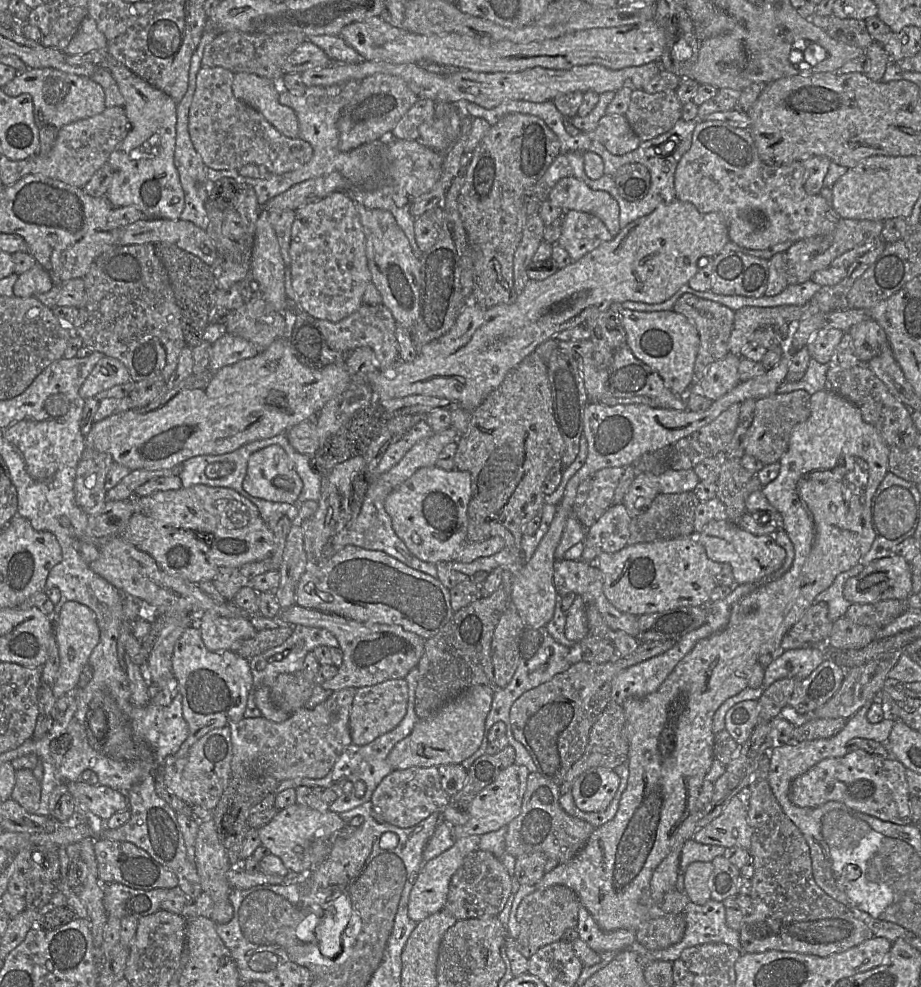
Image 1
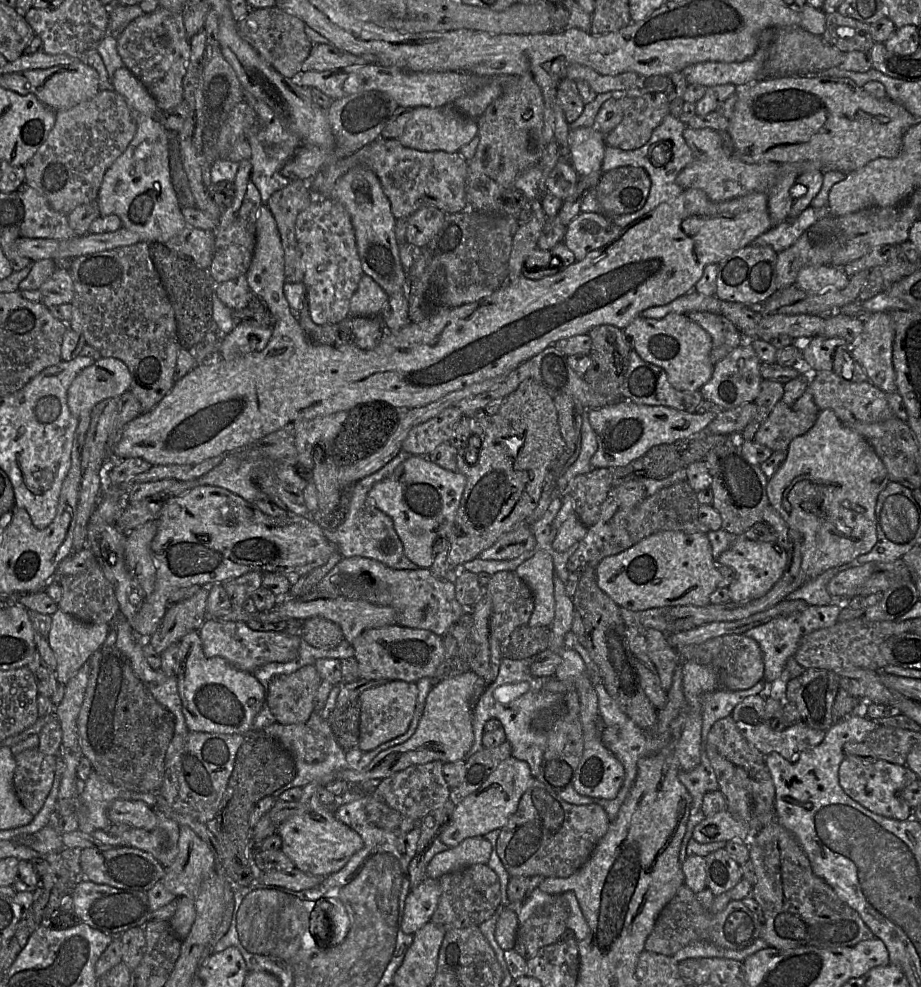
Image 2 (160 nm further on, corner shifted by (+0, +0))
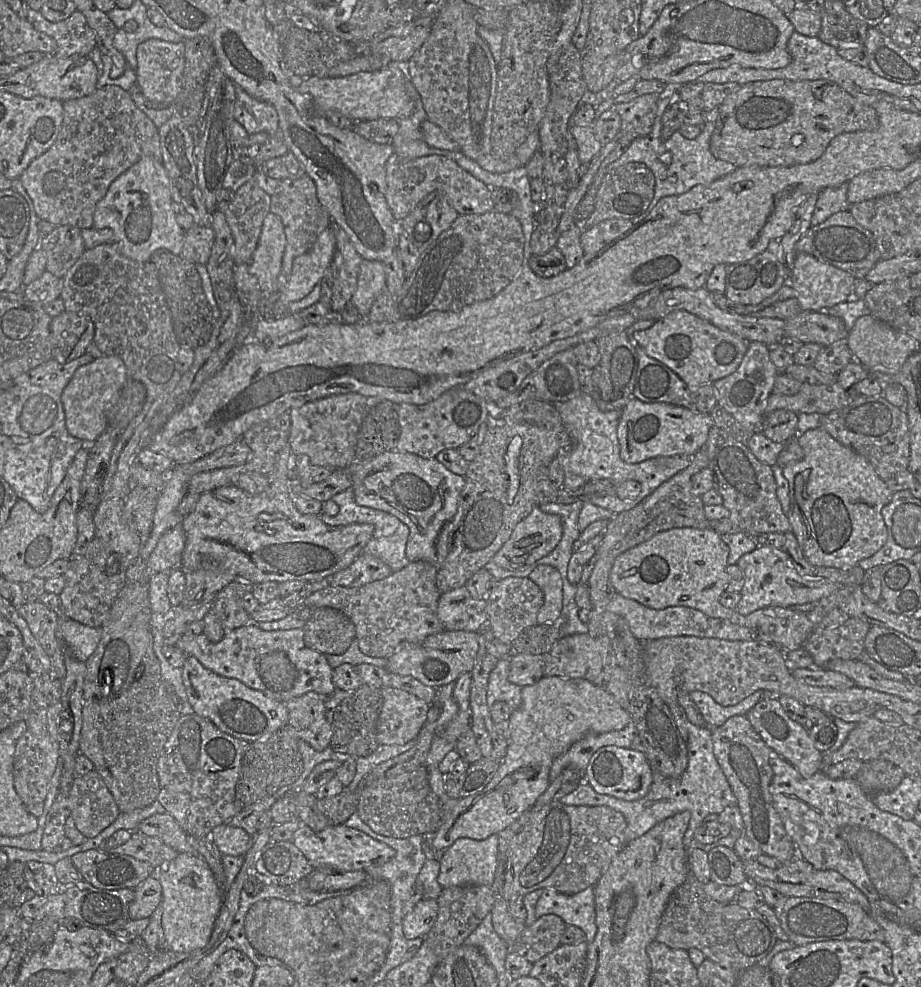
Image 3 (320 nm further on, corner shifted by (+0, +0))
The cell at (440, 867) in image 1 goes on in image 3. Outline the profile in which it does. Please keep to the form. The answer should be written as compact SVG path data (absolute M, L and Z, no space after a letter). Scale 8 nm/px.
M421 899L415 907L403 917L402 930L406 939L425 938L431 930L438 913L438 904L434 899Z

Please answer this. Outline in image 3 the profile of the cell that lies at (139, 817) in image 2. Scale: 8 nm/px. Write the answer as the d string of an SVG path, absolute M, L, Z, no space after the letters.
M157 813L144 819L138 826L139 832L160 839L164 844L173 848L178 853L198 855L190 844L188 834L167 813Z

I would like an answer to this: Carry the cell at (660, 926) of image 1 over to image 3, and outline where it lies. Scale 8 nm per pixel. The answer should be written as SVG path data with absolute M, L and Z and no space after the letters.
M685 881L671 894L655 940L673 949L697 948L720 966L742 971L760 963L773 949L778 937L756 909L744 908L736 902L717 902L701 886Z

